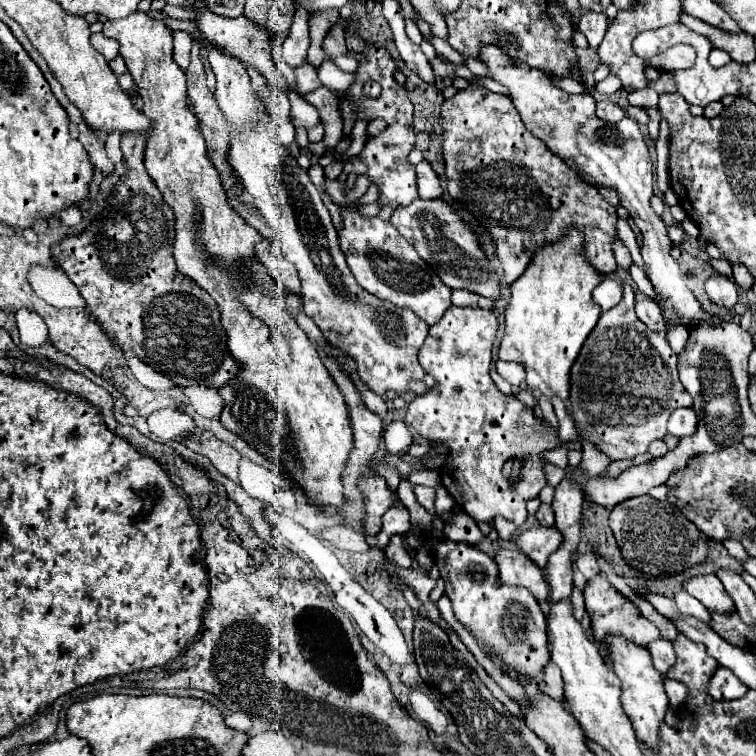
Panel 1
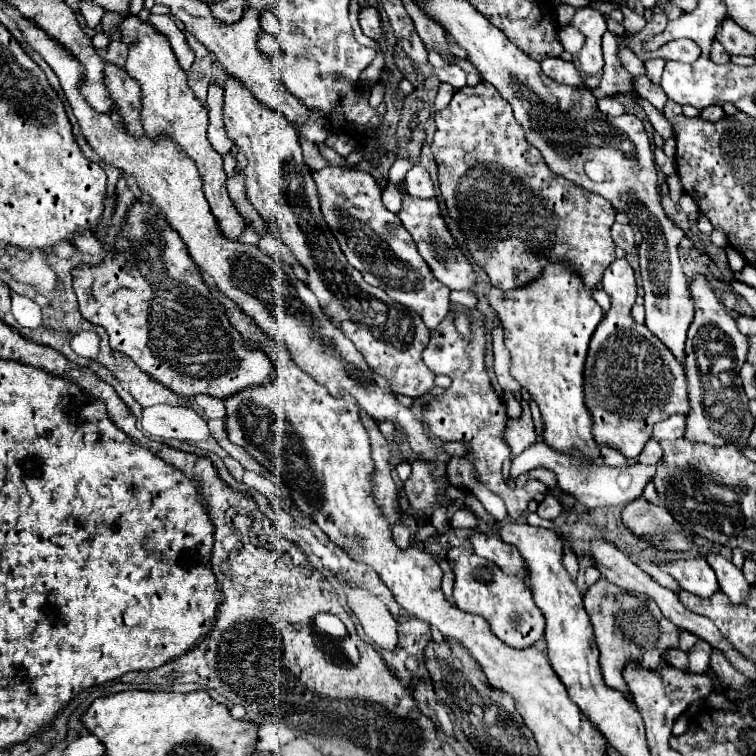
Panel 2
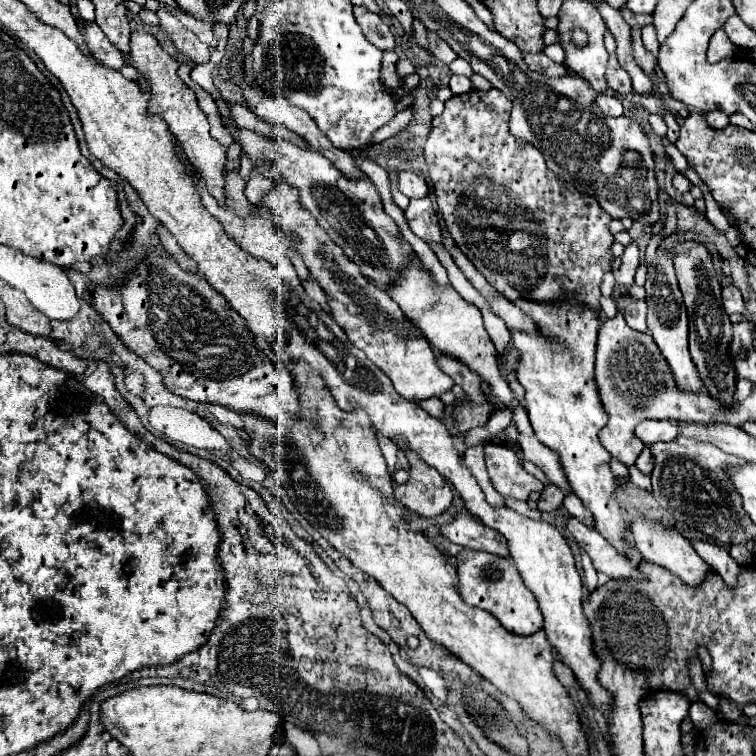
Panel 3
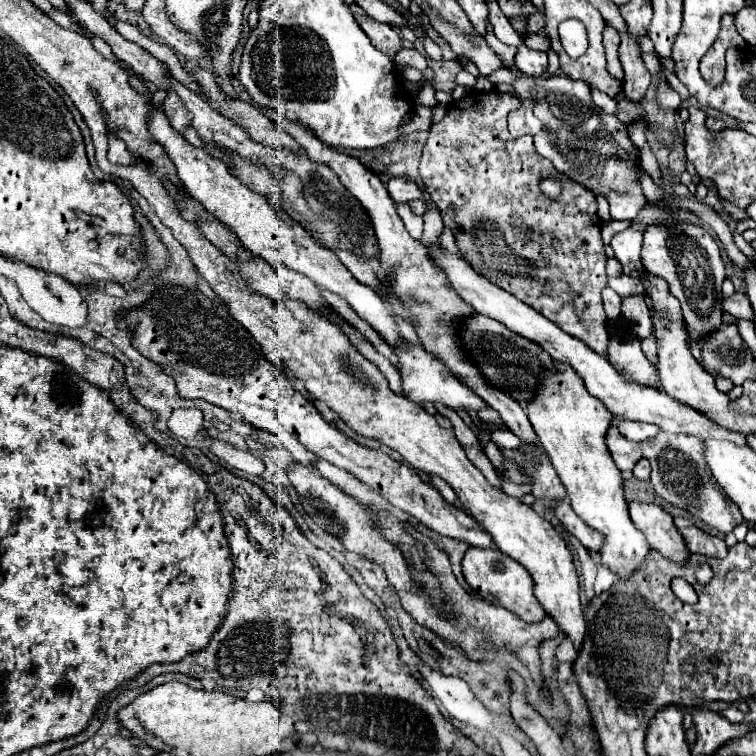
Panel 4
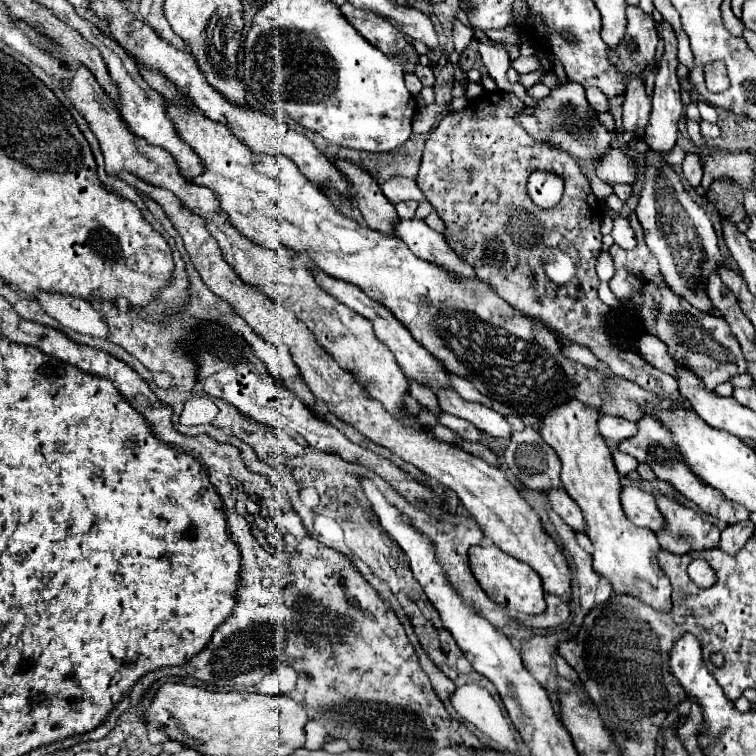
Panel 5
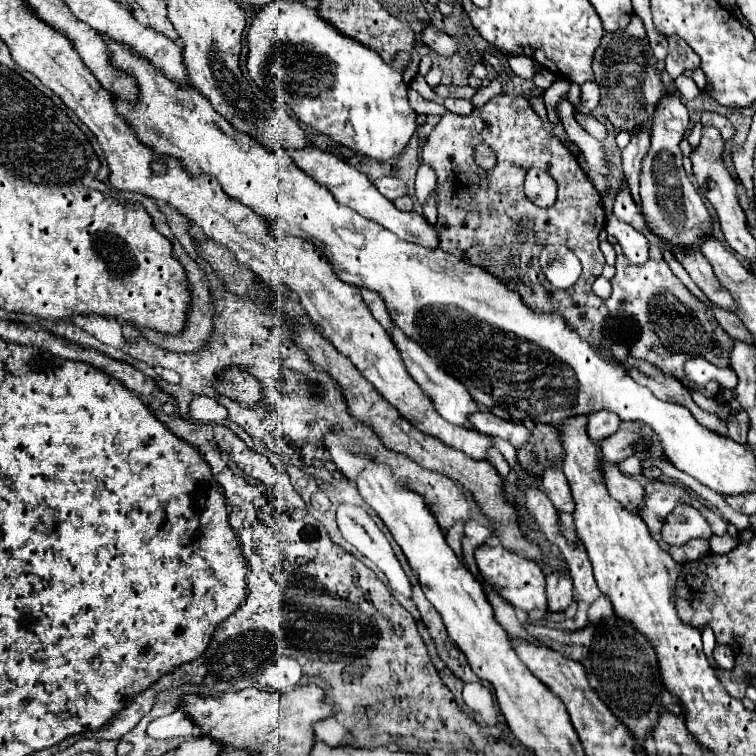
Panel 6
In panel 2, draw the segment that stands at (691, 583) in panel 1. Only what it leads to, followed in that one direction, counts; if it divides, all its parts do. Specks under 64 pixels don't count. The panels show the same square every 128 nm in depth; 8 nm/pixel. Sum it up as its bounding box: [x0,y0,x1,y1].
[658,554,718,596]

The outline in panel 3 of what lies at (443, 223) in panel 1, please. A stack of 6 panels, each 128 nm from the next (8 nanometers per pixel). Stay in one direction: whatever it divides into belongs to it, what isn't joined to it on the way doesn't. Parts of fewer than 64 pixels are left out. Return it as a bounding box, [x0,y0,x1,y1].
[404,198,440,242]

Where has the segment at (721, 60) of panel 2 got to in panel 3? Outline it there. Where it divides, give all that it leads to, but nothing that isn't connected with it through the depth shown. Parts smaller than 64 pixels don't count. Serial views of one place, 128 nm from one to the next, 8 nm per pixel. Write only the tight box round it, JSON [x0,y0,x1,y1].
[708,28,736,64]

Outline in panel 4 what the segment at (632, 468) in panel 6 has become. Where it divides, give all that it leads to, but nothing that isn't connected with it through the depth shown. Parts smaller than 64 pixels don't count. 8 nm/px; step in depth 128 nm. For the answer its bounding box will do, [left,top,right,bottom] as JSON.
[606,428,642,470]

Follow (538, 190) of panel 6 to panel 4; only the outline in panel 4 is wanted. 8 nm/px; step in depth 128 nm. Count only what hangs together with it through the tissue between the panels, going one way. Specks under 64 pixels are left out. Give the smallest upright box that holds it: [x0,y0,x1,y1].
[540,178,562,198]

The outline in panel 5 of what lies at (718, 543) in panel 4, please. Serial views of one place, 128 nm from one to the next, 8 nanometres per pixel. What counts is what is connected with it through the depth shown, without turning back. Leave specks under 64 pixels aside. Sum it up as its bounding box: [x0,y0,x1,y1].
[656,494,720,556]

